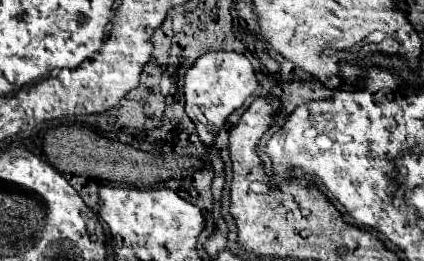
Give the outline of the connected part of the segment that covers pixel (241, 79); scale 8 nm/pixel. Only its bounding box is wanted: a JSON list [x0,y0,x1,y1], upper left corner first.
[184,53,256,147]

